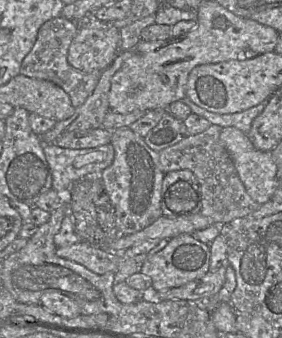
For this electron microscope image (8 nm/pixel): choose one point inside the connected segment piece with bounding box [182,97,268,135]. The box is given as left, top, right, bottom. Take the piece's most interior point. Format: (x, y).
(242, 120)

